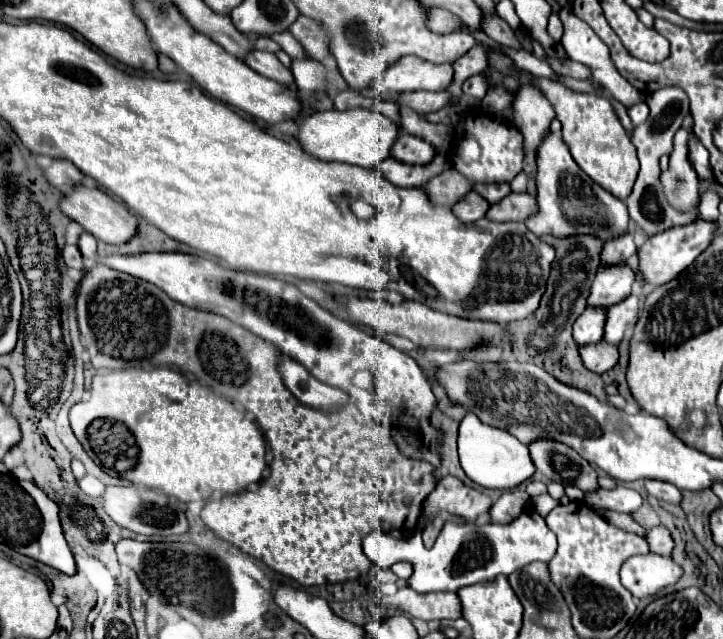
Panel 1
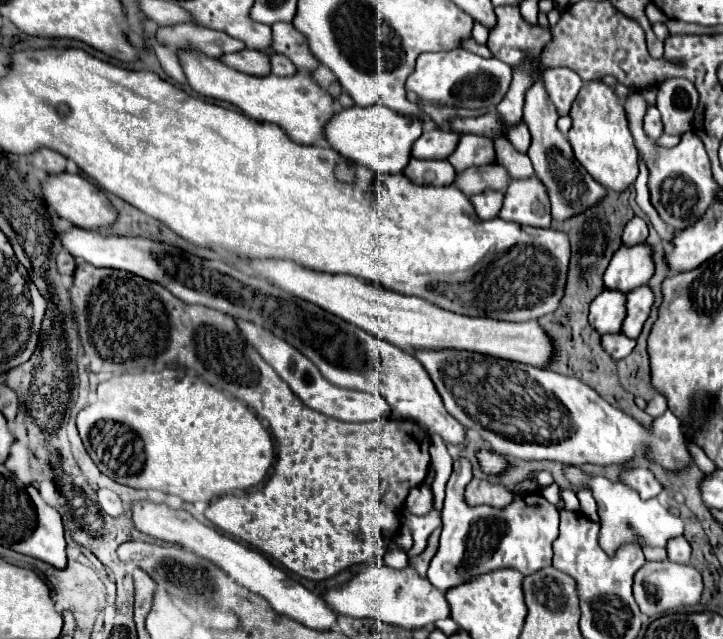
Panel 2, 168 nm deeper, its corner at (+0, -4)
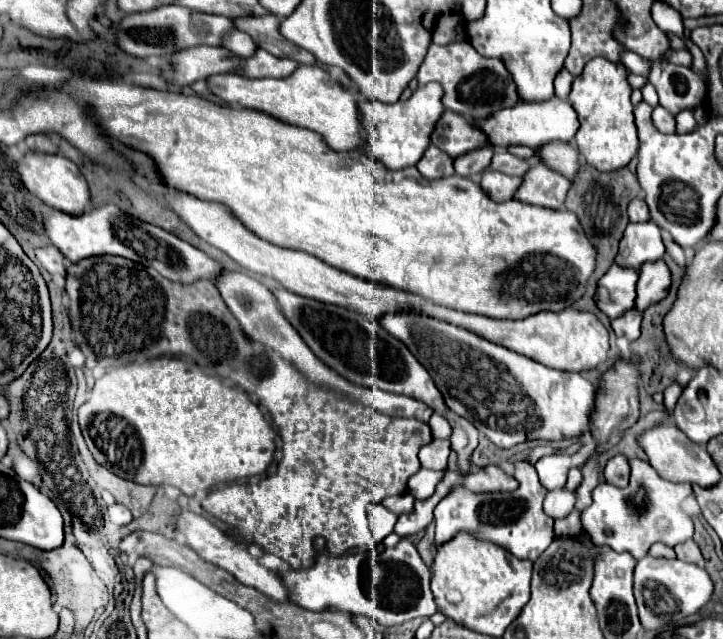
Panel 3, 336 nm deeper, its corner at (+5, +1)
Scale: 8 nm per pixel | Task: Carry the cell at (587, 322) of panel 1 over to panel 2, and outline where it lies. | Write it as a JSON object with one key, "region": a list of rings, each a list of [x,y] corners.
{"region":[[[604,290],[600,296],[596,296],[596,300],[592,300],[588,322],[592,324],[592,328],[596,328],[596,332],[600,332],[600,336],[616,334],[620,332],[622,320],[626,316],[624,308],[626,306],[622,292]]]}

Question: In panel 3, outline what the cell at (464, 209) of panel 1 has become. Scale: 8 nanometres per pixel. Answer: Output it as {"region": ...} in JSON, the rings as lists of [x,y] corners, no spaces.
{"region":[[[487,169],[483,173],[483,179],[481,179],[481,187],[483,191],[495,199],[495,201],[507,201],[507,199],[513,199],[515,191],[519,189],[519,185],[523,183],[523,177],[511,177],[511,175],[503,175],[499,171],[493,171],[493,169]]]}

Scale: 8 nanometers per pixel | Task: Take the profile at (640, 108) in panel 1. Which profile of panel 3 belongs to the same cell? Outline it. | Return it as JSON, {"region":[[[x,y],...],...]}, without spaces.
{"region":[[[657,105],[653,109],[653,123],[661,133],[675,133],[675,115],[671,115],[665,107]]]}

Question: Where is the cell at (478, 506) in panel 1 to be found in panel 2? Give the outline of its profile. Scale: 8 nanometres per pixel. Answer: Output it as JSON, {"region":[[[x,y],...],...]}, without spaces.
{"region":[[[472,480],[466,486],[464,498],[466,498],[468,506],[486,504],[486,506],[492,506],[492,508],[504,508],[504,506],[508,506],[514,500],[512,492],[508,492],[500,484],[498,486],[490,484],[488,480]]]}

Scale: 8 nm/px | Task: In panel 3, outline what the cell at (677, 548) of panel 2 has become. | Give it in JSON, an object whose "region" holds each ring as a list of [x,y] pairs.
{"region":[[[689,539],[687,543],[677,545],[677,547],[675,547],[675,553],[677,553],[677,557],[683,559],[683,561],[697,563],[697,565],[703,563],[703,555],[701,555],[701,551],[699,551],[699,547],[697,547],[697,543],[695,543],[693,539]]]}

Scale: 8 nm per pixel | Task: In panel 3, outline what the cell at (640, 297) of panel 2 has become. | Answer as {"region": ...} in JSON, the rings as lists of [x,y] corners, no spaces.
{"region":[[[663,259],[645,263],[641,267],[641,277],[637,281],[637,299],[635,307],[645,311],[649,305],[661,301],[671,285],[671,271]]]}

